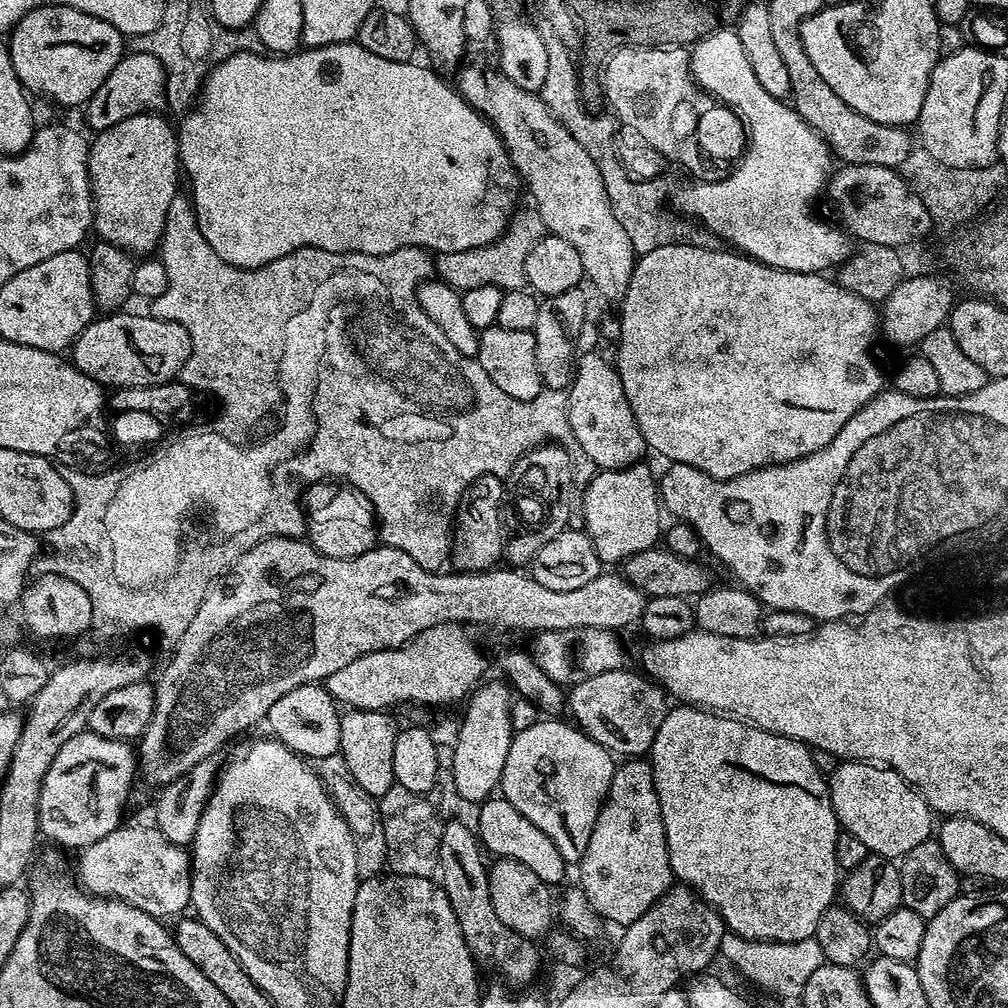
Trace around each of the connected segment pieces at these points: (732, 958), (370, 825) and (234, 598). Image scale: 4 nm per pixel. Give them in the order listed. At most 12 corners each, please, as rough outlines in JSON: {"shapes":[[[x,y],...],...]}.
{"shapes":[[[725,931],[719,955],[776,996],[799,998],[825,963],[816,939]],[[343,756],[315,761],[342,814],[361,880],[388,863],[384,816]],[[260,540],[198,606],[138,741],[182,778],[303,684],[430,626],[639,625],[601,571],[423,568]]]}

